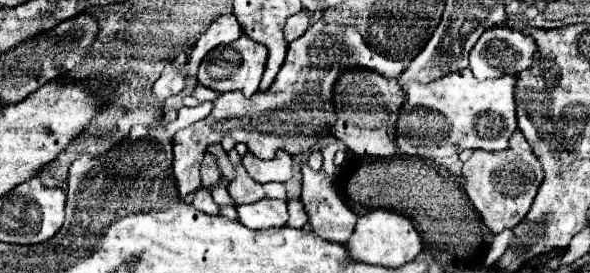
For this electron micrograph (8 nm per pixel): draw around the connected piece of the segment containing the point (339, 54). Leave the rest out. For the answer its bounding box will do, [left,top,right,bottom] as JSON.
[172,20,408,200]

